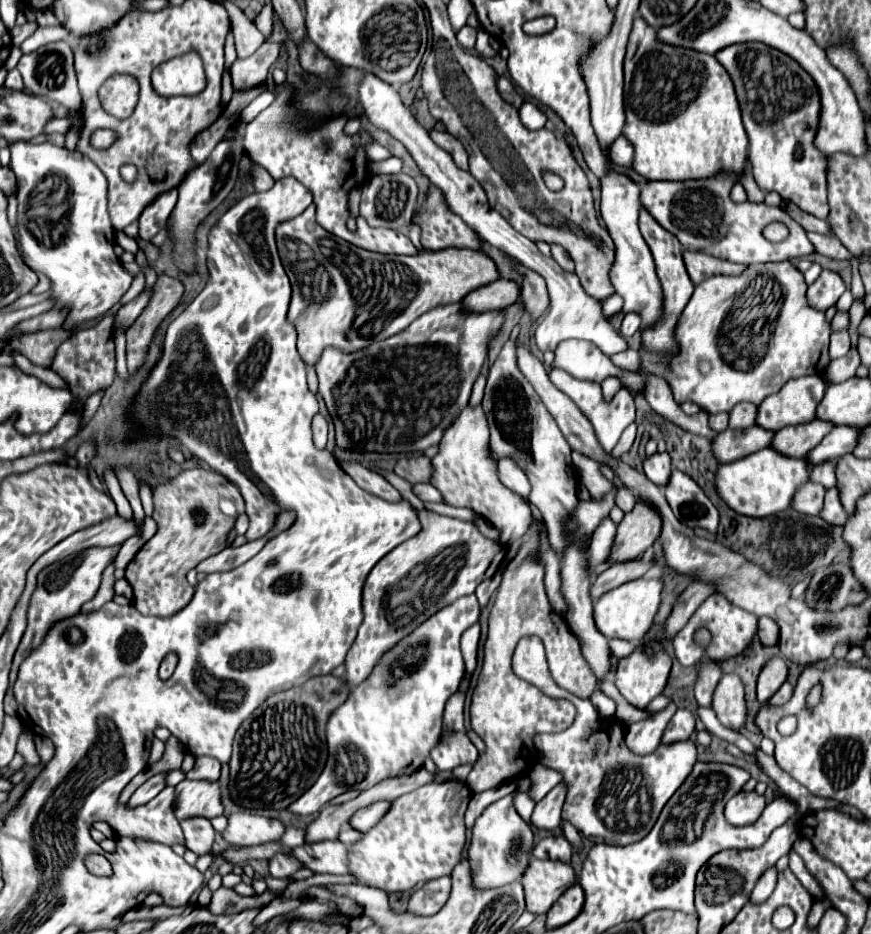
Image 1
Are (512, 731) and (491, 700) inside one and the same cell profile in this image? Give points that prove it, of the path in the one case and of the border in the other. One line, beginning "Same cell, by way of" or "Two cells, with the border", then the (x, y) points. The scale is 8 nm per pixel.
Same cell, by way of (492, 721)

